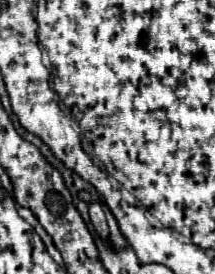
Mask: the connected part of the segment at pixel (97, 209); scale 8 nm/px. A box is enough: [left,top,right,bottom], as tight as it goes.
[89,201,109,237]

